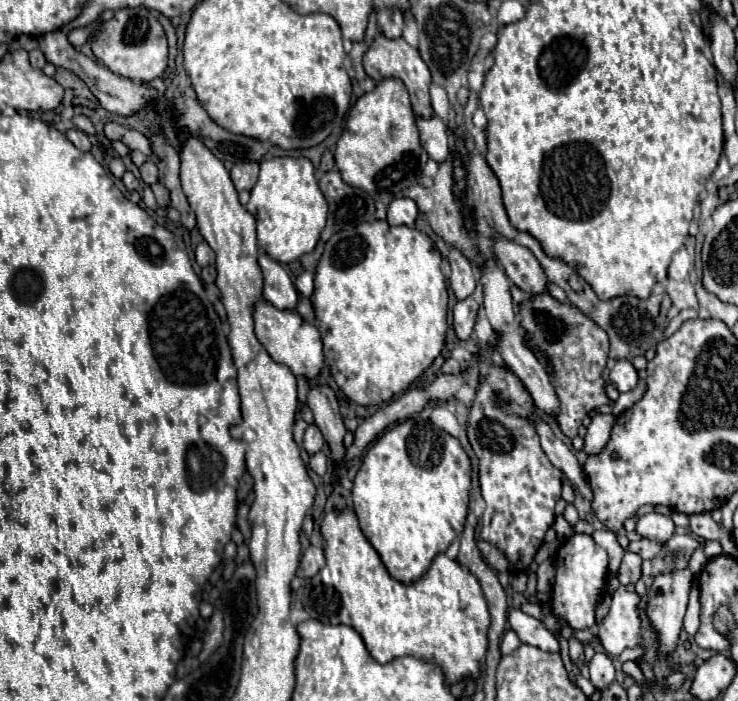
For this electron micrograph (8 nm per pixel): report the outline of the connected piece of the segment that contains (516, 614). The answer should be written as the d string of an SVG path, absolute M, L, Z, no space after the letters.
M511 610L509 612L509 626L517 632L521 642L537 646L545 652L559 652L559 642L551 632L547 632L541 624L541 620L523 614L521 610Z

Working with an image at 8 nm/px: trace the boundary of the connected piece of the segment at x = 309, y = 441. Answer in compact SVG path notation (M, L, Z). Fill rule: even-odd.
M311 424L311 426L305 430L305 436L303 436L303 448L305 448L305 452L307 452L309 456L313 456L313 454L317 454L323 446L325 446L325 440L323 440L319 428L317 428L315 424Z

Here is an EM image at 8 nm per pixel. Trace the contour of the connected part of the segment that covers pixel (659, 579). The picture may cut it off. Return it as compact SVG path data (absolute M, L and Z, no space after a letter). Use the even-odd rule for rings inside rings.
M673 570L659 574L649 588L647 616L653 628L659 632L661 652L667 654L677 646L679 632L683 628L683 616L687 608L689 588L693 574L689 570Z

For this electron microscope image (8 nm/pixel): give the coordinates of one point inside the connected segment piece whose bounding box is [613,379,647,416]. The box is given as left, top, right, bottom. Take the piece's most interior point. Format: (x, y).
(627, 399)

